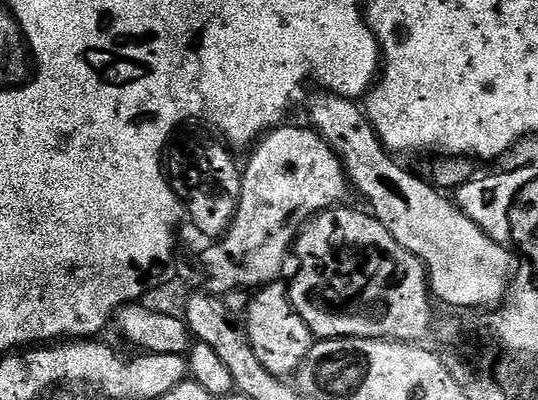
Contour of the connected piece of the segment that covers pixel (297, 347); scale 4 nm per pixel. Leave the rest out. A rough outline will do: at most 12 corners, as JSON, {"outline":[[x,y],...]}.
{"outline":[[265,285],[244,327],[260,366],[293,377],[316,343],[287,285]]}

